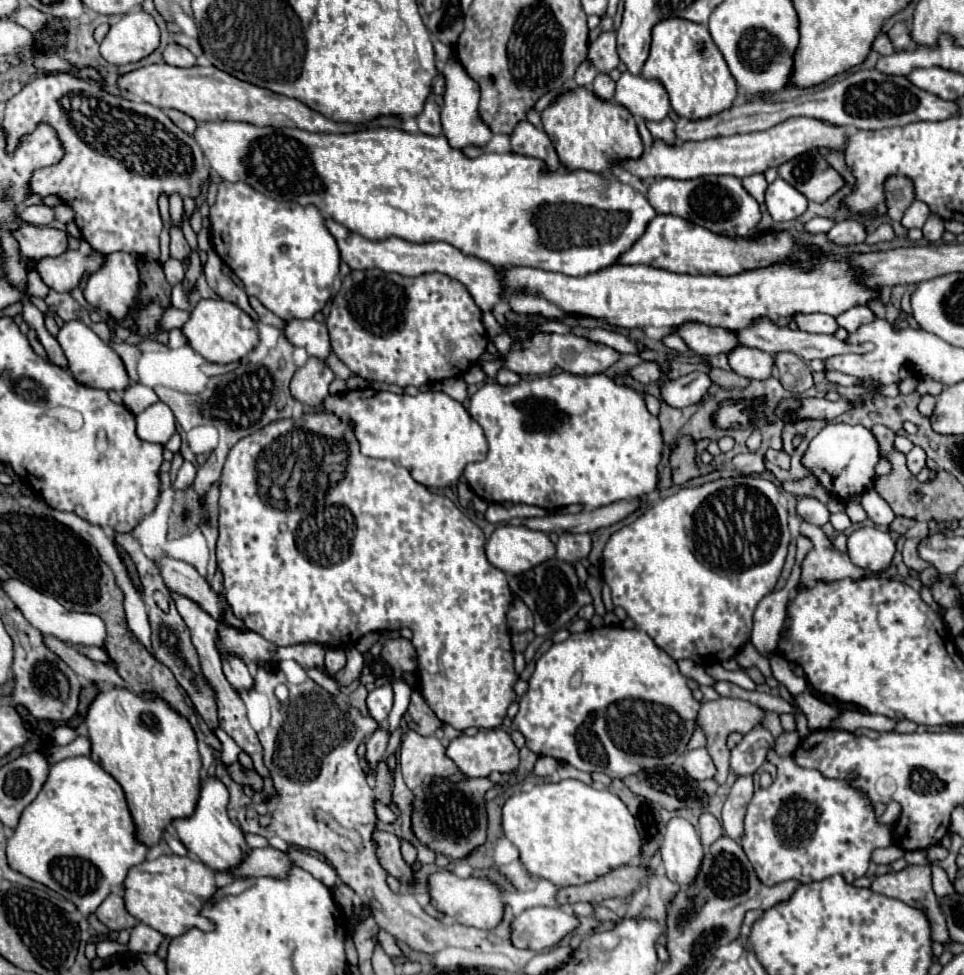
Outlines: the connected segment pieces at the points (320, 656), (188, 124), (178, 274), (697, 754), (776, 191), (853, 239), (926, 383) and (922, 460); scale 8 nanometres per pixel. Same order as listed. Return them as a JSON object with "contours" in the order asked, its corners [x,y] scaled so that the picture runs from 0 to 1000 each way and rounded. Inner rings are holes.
{"contours":[[[[303,661],[303,663],[288,663],[284,667],[284,675],[290,677],[307,677],[315,685],[334,685],[336,683],[338,665],[334,661]]],[[[174,113],[172,115],[174,117],[174,121],[187,131],[187,133],[191,133],[193,137],[201,137],[201,133],[203,133],[203,125],[195,119],[195,117],[189,117],[189,115],[185,115],[185,113]]],[[[174,265],[170,271],[168,271],[168,277],[172,281],[172,287],[180,293],[180,291],[187,291],[191,287],[191,273],[187,267],[183,265]]],[[[722,767],[722,769],[712,771],[712,775],[710,775],[710,790],[712,790],[720,800],[739,798],[741,792],[743,792],[741,782],[739,782],[739,777],[734,775],[732,767]]],[[[809,181],[795,193],[795,213],[803,228],[824,226],[836,217],[838,205]]],[[[873,226],[869,228],[861,238],[859,238],[859,244],[867,250],[876,250],[876,252],[882,252],[882,250],[892,250],[898,246],[898,234],[894,228],[890,226]]],[[[963,386],[954,388],[954,392],[952,392],[952,396],[950,396],[950,402],[952,402],[954,406],[959,406],[959,404],[973,406],[977,400],[979,400],[979,396],[977,396],[977,394],[973,394],[973,392],[969,392],[969,390],[967,390],[967,388],[963,388]]],[[[948,457],[946,464],[942,464],[942,482],[950,488],[959,478],[961,478],[961,464],[956,459]]]]}

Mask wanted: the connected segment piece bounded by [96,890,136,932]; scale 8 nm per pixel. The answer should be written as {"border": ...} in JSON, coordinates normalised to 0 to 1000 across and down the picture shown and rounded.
{"border":[[[118,913],[118,915],[112,917],[112,921],[102,929],[100,939],[102,939],[102,944],[104,944],[108,950],[112,950],[114,954],[120,954],[120,956],[124,956],[124,954],[129,954],[129,952],[135,954],[135,952],[139,952],[139,948],[141,948],[141,942],[131,935],[129,923],[127,923],[127,919],[122,917],[122,913]]]}

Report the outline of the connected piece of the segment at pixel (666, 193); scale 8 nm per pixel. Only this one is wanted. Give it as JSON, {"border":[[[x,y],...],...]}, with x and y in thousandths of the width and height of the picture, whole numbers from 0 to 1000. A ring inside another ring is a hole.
{"border":[[[732,181],[722,185],[685,183],[672,191],[672,207],[683,219],[699,219],[755,242],[780,242],[788,228],[786,207],[772,195],[770,185],[761,181]]]}

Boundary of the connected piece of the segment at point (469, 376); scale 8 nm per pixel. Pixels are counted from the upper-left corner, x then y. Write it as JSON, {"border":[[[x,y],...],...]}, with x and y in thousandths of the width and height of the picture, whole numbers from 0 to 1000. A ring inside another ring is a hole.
{"border":[[[490,375],[485,382],[481,383],[481,390],[483,390],[483,394],[498,394],[504,390],[504,384],[500,382],[498,375]]]}

